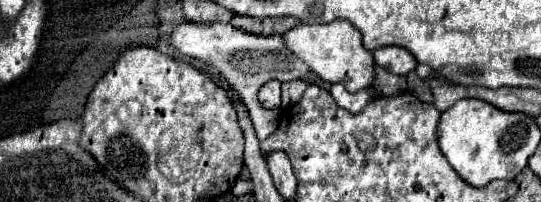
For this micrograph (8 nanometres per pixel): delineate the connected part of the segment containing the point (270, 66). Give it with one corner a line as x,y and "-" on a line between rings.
185,23
185,25
179,25
171,31
171,45
189,57
197,57
197,59
219,69
219,73
229,81
229,85
245,101
245,105
251,113
255,133
261,141
275,132
281,111
271,112
271,110
262,107
257,99
259,89
271,79
295,81
309,73
309,67
299,57
293,57
293,51
287,49
281,35
269,35
269,37
251,35
247,31
235,29
231,23
213,23
213,25

